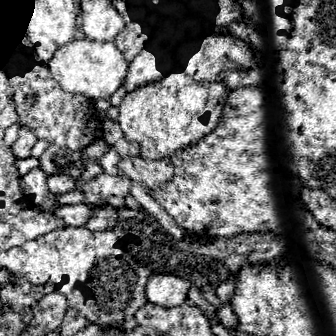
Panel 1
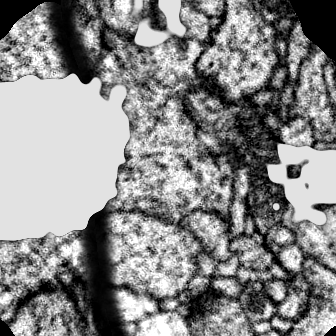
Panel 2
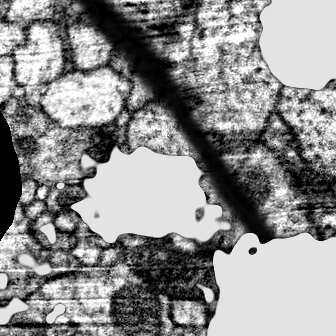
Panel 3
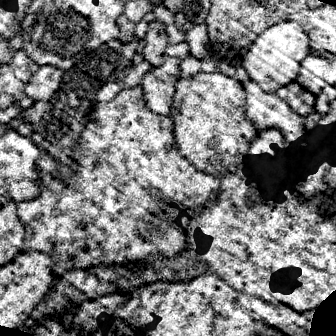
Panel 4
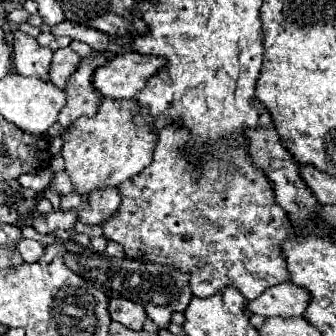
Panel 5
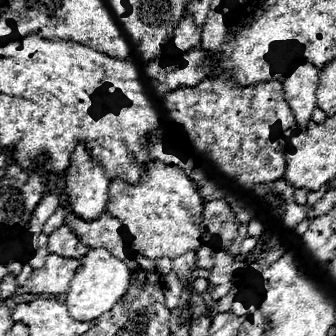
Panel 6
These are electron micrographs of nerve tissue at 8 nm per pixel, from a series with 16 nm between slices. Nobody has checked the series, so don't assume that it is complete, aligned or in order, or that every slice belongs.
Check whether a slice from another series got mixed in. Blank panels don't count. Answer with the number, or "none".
none

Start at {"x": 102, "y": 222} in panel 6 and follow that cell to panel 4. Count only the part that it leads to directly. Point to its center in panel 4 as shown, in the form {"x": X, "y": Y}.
{"x": 262, "y": 109}

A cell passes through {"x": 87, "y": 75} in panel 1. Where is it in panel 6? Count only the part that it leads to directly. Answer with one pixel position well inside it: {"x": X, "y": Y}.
{"x": 102, "y": 280}

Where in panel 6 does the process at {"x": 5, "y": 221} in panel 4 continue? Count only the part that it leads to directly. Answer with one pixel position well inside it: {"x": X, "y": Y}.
{"x": 300, "y": 83}

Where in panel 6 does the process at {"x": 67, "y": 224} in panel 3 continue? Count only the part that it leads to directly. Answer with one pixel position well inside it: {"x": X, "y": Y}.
{"x": 198, "y": 330}

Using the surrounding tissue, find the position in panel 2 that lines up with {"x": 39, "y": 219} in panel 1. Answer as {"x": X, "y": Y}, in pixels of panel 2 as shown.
{"x": 318, "y": 280}

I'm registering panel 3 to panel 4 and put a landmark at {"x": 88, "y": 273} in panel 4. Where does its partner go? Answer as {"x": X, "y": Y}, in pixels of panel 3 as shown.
{"x": 321, "y": 225}

